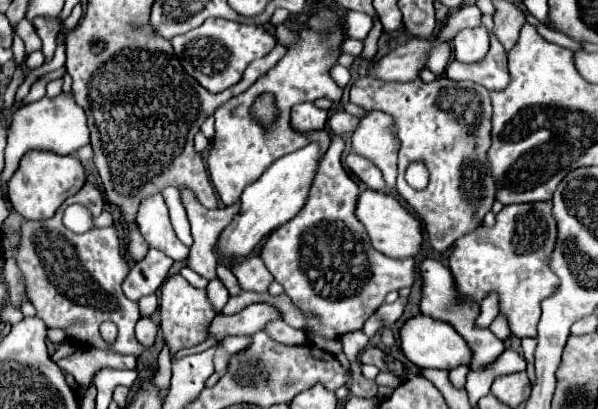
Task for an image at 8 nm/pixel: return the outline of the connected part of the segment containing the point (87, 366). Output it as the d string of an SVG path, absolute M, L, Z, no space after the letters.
M79 349L71 357L61 359L57 363L65 373L73 375L79 385L89 385L95 371L109 367L109 369L135 369L137 357L135 355L117 355L111 349Z

